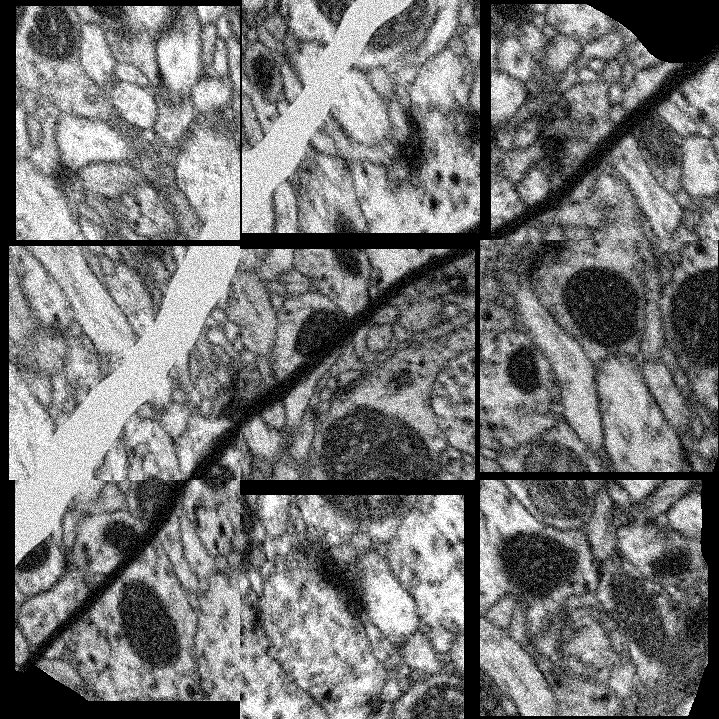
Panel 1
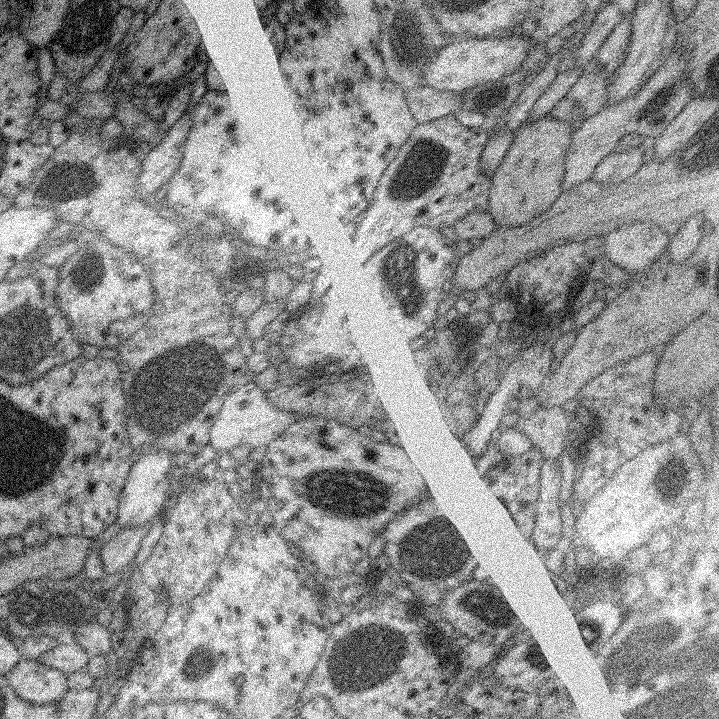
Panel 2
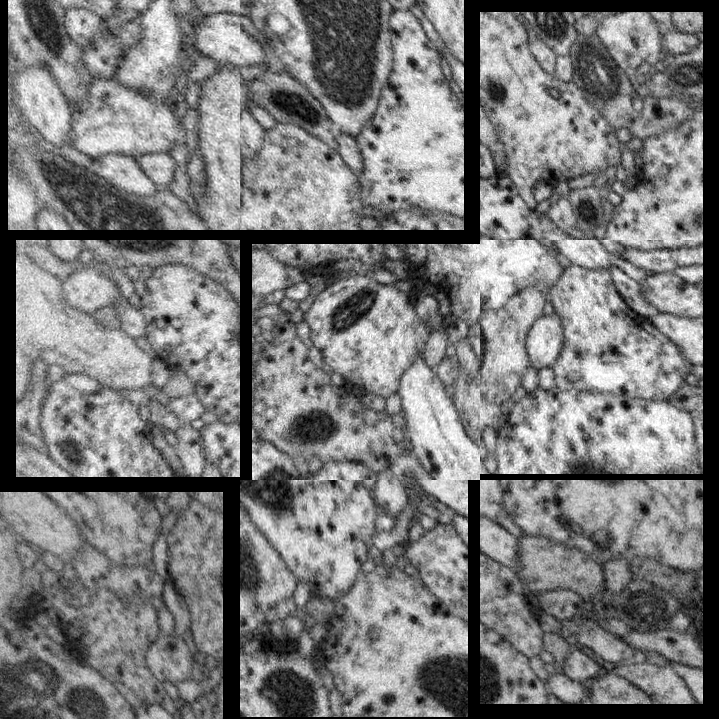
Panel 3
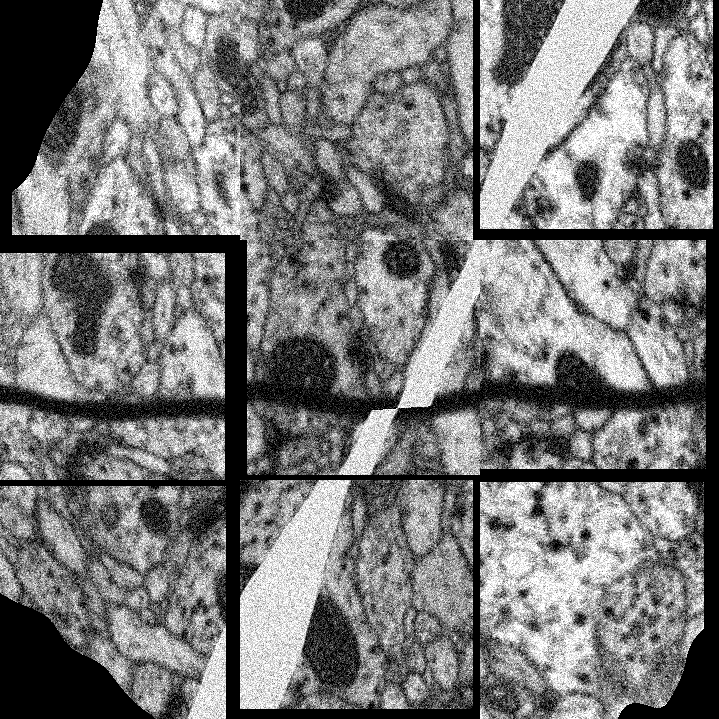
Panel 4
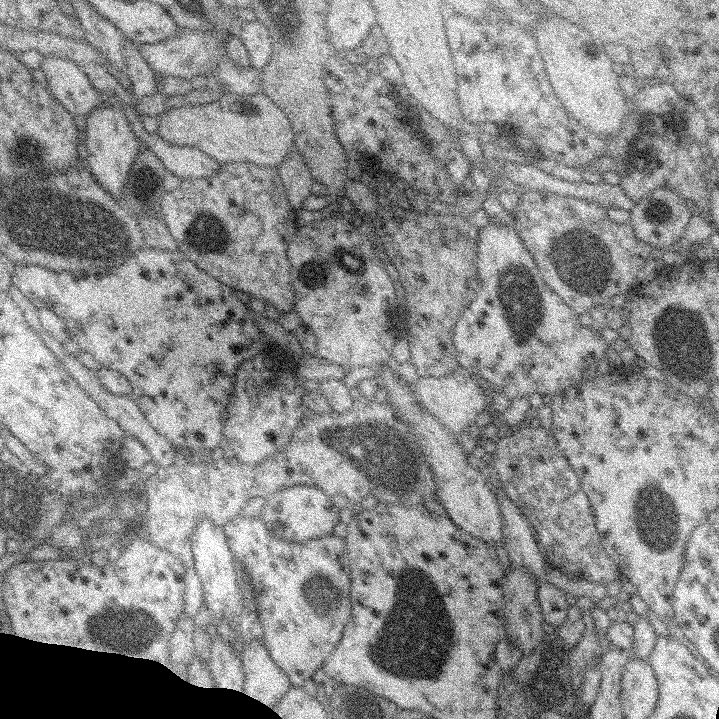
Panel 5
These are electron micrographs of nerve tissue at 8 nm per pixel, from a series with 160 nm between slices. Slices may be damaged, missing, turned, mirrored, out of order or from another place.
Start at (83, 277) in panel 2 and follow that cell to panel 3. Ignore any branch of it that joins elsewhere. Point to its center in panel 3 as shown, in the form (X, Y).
(544, 341)

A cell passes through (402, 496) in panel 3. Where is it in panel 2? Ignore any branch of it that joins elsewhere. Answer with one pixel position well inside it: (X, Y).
(246, 421)

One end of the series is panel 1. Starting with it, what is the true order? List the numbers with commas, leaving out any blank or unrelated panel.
1, 2, 5, 3, 4

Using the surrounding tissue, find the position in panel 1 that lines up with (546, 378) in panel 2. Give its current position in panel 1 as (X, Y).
(112, 313)

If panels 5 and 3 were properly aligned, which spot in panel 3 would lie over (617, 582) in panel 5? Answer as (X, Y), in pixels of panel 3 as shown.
(534, 653)

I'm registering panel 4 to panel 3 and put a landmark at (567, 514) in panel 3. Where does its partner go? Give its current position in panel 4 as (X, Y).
(493, 572)

